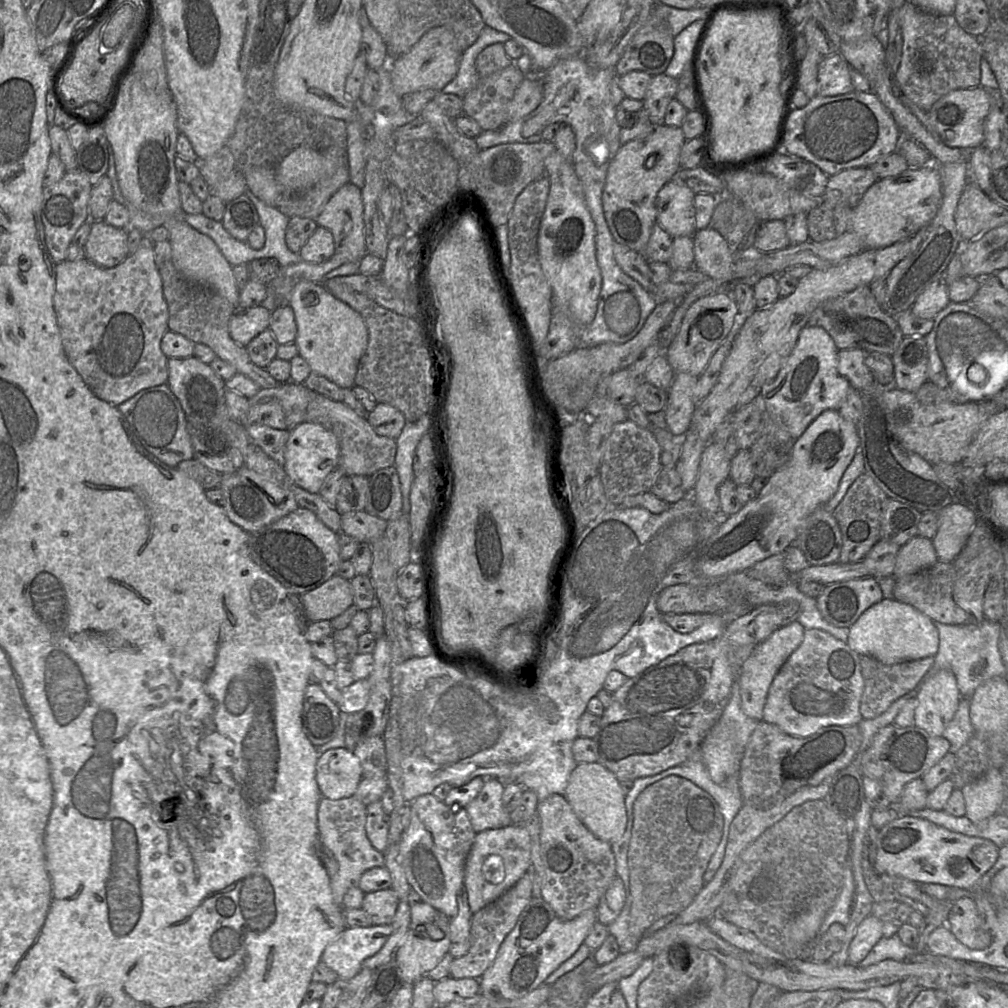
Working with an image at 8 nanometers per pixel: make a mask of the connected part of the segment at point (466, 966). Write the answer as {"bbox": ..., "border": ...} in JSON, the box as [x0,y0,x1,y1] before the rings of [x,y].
{"bbox":[449,870,533,979],"border":[[[530,870],[500,898],[473,914],[471,921],[470,949],[464,956],[452,961],[449,977],[455,979],[480,979],[485,971],[493,964],[502,942],[512,931],[521,912],[532,898],[533,872]]]}

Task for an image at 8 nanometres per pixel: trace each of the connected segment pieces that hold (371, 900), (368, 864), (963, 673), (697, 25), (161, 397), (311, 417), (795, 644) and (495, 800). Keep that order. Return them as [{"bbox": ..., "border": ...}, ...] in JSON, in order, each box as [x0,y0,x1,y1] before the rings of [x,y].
[{"bbox":[361,888,398,925],"border":[[[389,888],[366,893],[361,909],[370,915],[373,925],[390,925],[398,906],[397,894]]]},{"bbox":[317,796,384,905],"border":[[[355,796],[341,800],[322,798],[318,806],[317,822],[320,841],[332,852],[338,863],[338,871],[330,878],[330,886],[336,903],[340,905],[346,892],[358,886],[364,872],[371,868],[384,867],[383,853],[372,846],[366,834],[366,807]]]},{"bbox":[923,619,1006,698],"border":[[[984,619],[980,623],[973,623],[969,620],[960,626],[934,623],[939,634],[939,647],[934,664],[923,681],[942,669],[949,669],[956,677],[961,696],[971,698],[982,682],[994,677],[1006,678],[1006,668],[999,651],[1001,621],[992,622]]]},{"bbox":[665,19,702,79],"border":[[[702,19],[686,26],[674,39],[674,54],[665,74],[679,79],[685,66],[689,64],[692,49],[702,25]]]},{"bbox":[116,383,193,467],"border":[[[166,383],[144,389],[116,407],[133,439],[161,462],[176,467],[183,460],[193,459],[186,414]]]},{"bbox":[305,393,396,477],"border":[[[317,393],[306,408],[305,422],[319,423],[334,433],[340,447],[338,465],[346,471],[346,475],[370,477],[376,471],[394,465],[396,439],[378,435],[367,417],[358,415],[343,401],[334,401]]]},{"bbox":[737,621,805,721],"border":[[[797,621],[781,627],[767,639],[759,643],[741,667],[737,668],[737,682],[740,689],[741,709],[754,720],[762,721],[763,709],[769,687],[782,665],[789,656],[801,645],[805,628]]]},{"bbox":[464,779,512,834],"border":[[[485,779],[479,794],[464,808],[476,834],[512,824],[510,813],[503,805],[503,790],[500,780]]]}]

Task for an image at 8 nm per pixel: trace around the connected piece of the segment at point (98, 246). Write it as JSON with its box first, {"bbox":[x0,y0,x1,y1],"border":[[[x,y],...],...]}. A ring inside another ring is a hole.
{"bbox":[83,220,128,268],"border":[[[91,220],[91,231],[83,246],[85,257],[103,268],[120,264],[128,255],[128,232],[103,220]]]}

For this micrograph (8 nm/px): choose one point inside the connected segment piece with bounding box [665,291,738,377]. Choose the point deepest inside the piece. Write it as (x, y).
(708, 321)

